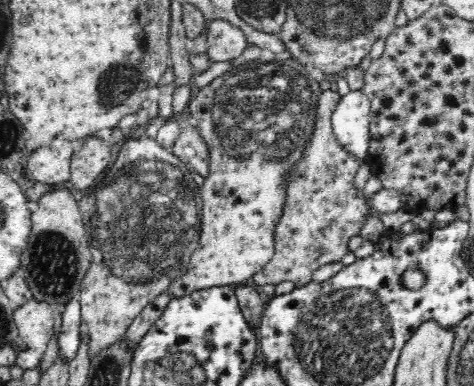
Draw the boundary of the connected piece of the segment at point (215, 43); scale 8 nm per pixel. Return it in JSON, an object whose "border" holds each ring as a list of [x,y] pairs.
{"border":[[[217,19],[209,24],[209,47],[206,55],[214,61],[232,61],[243,55],[248,47],[245,33],[228,21]]]}

